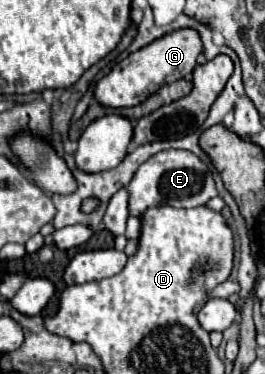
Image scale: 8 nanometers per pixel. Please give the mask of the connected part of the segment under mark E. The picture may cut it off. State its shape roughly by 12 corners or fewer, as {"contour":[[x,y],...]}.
{"contour":[[163,150],[139,166],[129,212],[195,208],[219,192],[191,150]]}

